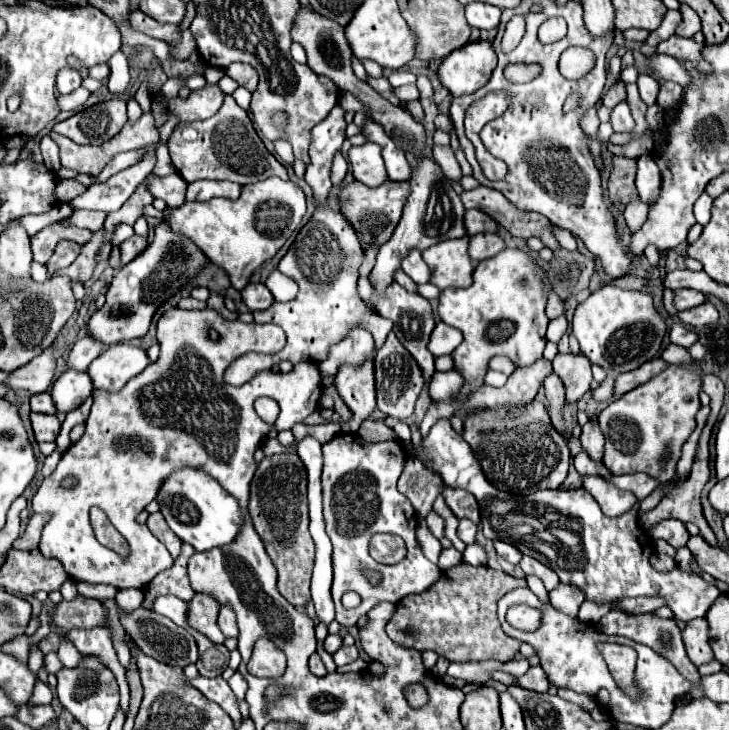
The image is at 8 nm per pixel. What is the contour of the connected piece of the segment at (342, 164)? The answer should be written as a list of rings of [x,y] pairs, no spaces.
[[[337,153],[335,155],[335,161],[333,161],[333,175],[331,175],[331,179],[333,179],[333,185],[341,185],[343,183],[343,179],[345,179],[345,175],[347,175],[347,161],[341,157],[341,153]]]

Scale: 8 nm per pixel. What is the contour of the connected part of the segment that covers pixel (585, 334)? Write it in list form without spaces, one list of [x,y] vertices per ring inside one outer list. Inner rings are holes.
[[[603,285],[601,289],[591,293],[587,301],[577,305],[575,315],[573,315],[573,323],[571,323],[571,333],[579,341],[581,353],[591,363],[603,367],[605,371],[613,371],[619,375],[619,373],[627,373],[627,371],[641,367],[643,363],[651,361],[661,351],[663,339],[667,333],[667,325],[665,325],[663,317],[653,309],[653,299],[649,293],[625,291],[625,289],[619,289],[615,285]]]

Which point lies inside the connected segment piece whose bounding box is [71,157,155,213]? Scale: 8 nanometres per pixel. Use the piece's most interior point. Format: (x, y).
(108, 197)

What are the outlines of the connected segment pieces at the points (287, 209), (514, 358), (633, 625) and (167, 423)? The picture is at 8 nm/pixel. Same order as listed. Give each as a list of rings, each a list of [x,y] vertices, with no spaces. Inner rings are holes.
[[[279,177],[243,185],[241,197],[235,201],[211,199],[205,203],[185,203],[169,217],[151,205],[151,217],[167,219],[173,229],[179,229],[179,233],[191,237],[203,249],[203,253],[207,253],[209,261],[225,269],[235,289],[243,289],[251,273],[285,245],[285,241],[301,223],[303,215],[305,193],[293,181],[281,181]]]
[[[505,249],[499,255],[491,259],[479,261],[473,273],[473,285],[467,289],[445,289],[439,297],[439,317],[443,323],[457,327],[463,333],[463,343],[453,351],[453,361],[455,369],[463,373],[467,383],[475,389],[481,385],[483,375],[487,371],[487,361],[495,355],[505,355],[515,367],[527,367],[533,365],[541,355],[547,345],[545,331],[547,331],[547,299],[551,293],[551,279],[547,271],[525,251],[521,249]]]
[[[609,611],[599,623],[595,623],[595,627],[607,635],[623,635],[623,637],[629,637],[641,645],[647,645],[651,647],[655,653],[663,655],[667,661],[671,661],[675,665],[675,669],[691,683],[699,683],[701,681],[701,675],[697,671],[697,667],[689,661],[687,653],[685,653],[685,647],[683,647],[683,641],[681,641],[681,629],[677,627],[677,621],[675,619],[661,619],[657,617],[655,613],[641,613],[641,615],[631,615],[631,613],[625,613],[625,611]]]
[[[175,307],[175,309],[169,309],[169,311],[159,319],[159,323],[157,323],[157,339],[159,339],[159,345],[161,345],[159,359],[157,359],[155,363],[151,363],[143,373],[139,373],[137,377],[129,379],[119,391],[105,391],[105,389],[95,389],[95,391],[93,391],[93,395],[91,395],[91,397],[93,397],[93,407],[91,407],[91,413],[89,413],[85,422],[83,437],[63,453],[63,457],[61,457],[57,469],[55,469],[49,477],[43,479],[41,487],[37,489],[37,493],[35,493],[33,501],[31,501],[33,513],[47,513],[47,515],[51,515],[51,519],[49,519],[49,521],[45,523],[45,527],[43,527],[41,541],[39,541],[39,551],[41,551],[45,557],[55,557],[55,559],[59,559],[59,561],[63,563],[65,571],[69,573],[69,577],[73,577],[75,581],[109,583],[109,585],[113,585],[113,587],[117,587],[117,589],[129,589],[129,587],[141,589],[141,587],[145,587],[157,573],[161,573],[163,569],[167,569],[167,567],[173,565],[173,557],[169,555],[167,547],[165,547],[159,539],[155,539],[155,535],[147,529],[147,525],[139,525],[139,523],[137,523],[137,515],[139,515],[151,501],[157,499],[157,493],[159,493],[163,481],[165,481],[173,471],[183,469],[183,467],[187,467],[187,465],[193,467],[193,469],[201,469],[201,471],[205,471],[207,475],[211,475],[223,489],[227,489],[233,497],[239,499],[239,503],[243,505],[243,513],[249,517],[249,513],[247,513],[249,483],[251,483],[251,477],[253,477],[253,473],[255,473],[255,469],[257,469],[255,459],[253,459],[253,453],[255,453],[257,447],[261,447],[263,439],[267,437],[267,433],[269,433],[269,429],[271,429],[271,425],[267,425],[267,423],[265,423],[263,419],[259,419],[259,415],[255,413],[255,409],[253,409],[255,399],[265,395],[265,397],[271,397],[271,399],[279,401],[279,409],[281,409],[281,411],[279,411],[279,417],[277,417],[277,421],[275,421],[275,425],[273,425],[277,431],[281,431],[281,429],[291,429],[295,423],[303,423],[303,421],[317,409],[317,403],[319,403],[319,397],[321,397],[321,375],[319,375],[317,365],[311,363],[311,361],[303,361],[303,363],[293,365],[293,371],[289,371],[289,373],[281,373],[281,371],[275,373],[273,369],[261,371],[261,373],[257,373],[251,381],[247,381],[247,383],[241,385],[241,387],[229,385],[229,383],[225,383],[225,379],[223,379],[225,369],[231,365],[231,361],[235,361],[235,359],[241,357],[243,353],[247,353],[247,351],[279,351],[279,349],[283,349],[283,345],[285,345],[285,333],[283,333],[283,329],[277,327],[277,325],[257,325],[257,323],[249,323],[249,325],[247,325],[247,323],[241,323],[241,321],[223,321],[223,317],[219,317],[213,309],[205,309],[205,311],[185,311],[185,309]],[[213,327],[219,329],[219,339],[217,339],[217,341],[211,341],[211,339],[209,339],[209,329],[213,329]],[[153,427],[159,429],[159,431],[165,433],[165,435],[153,439]],[[69,475],[73,475],[77,483],[75,483],[75,487],[65,489],[65,487],[61,487],[61,483],[63,483],[63,479],[69,477]],[[93,505],[97,505],[99,509],[103,509],[105,515],[109,517],[109,521],[113,523],[113,527],[127,539],[127,543],[129,543],[129,557],[121,557],[119,553],[115,553],[115,551],[111,551],[111,549],[107,549],[107,547],[103,547],[103,545],[97,545],[97,539],[95,539],[95,535],[93,535],[93,527],[91,527],[91,523],[89,523],[89,509],[91,509]]]

